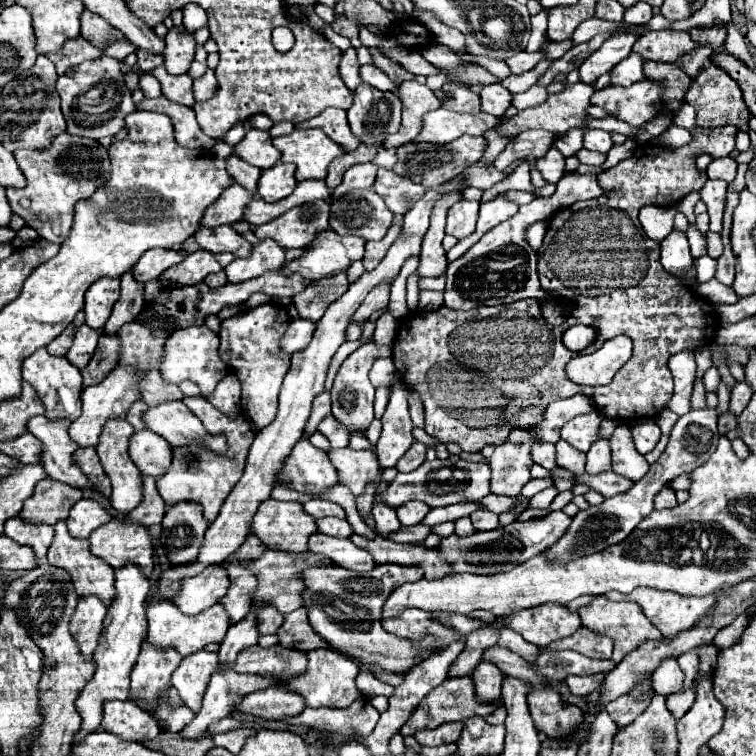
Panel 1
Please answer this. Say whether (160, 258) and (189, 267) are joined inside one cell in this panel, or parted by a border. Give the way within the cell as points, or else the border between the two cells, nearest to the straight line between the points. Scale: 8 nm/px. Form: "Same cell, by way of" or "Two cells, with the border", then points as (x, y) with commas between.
Two cells, with the border (159, 278), (167, 269), (169, 269), (169, 267), (172, 267), (173, 265), (178, 265), (184, 259), (183, 253)

